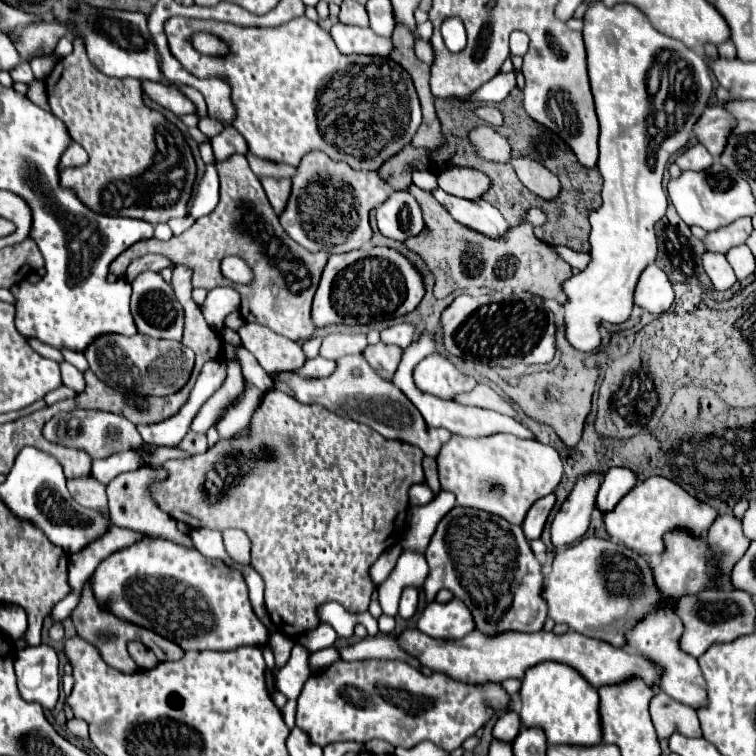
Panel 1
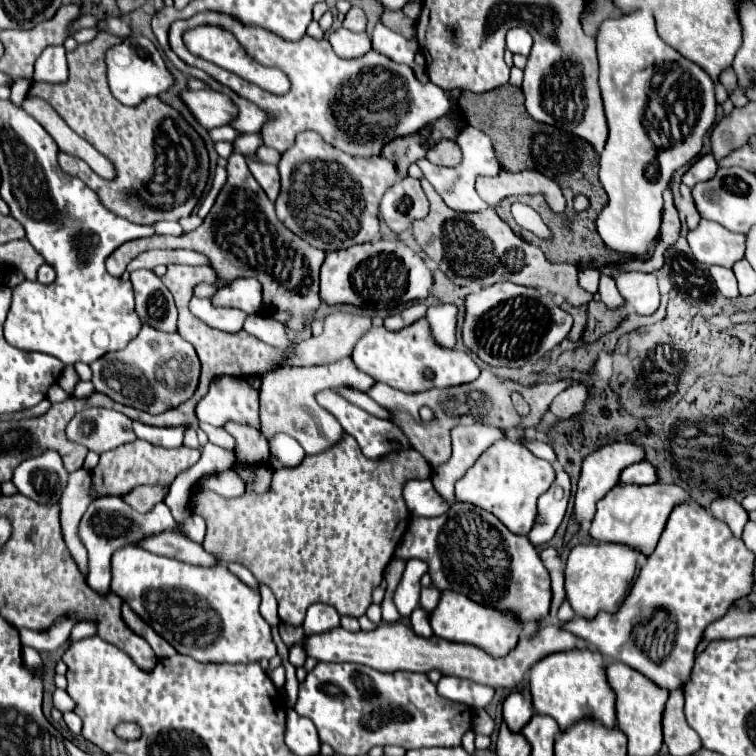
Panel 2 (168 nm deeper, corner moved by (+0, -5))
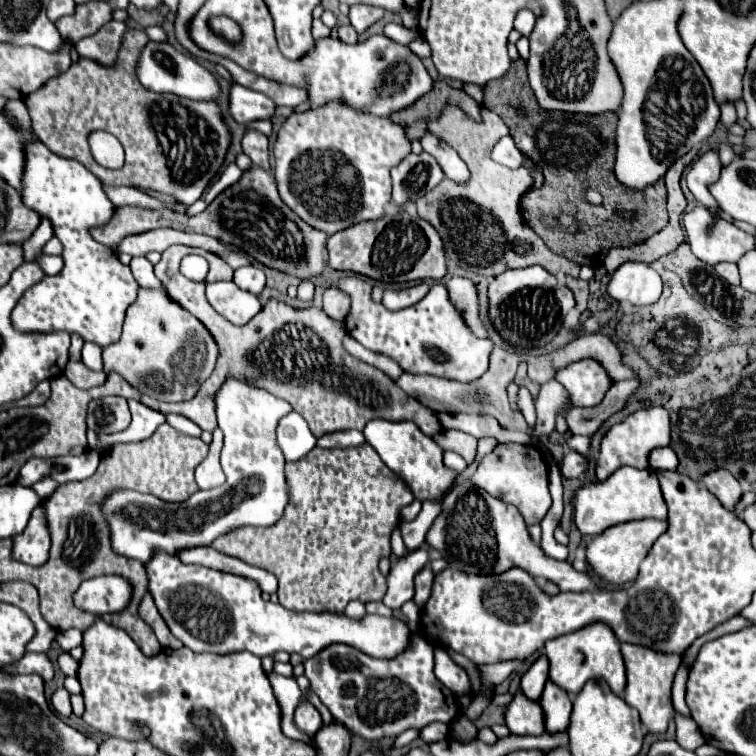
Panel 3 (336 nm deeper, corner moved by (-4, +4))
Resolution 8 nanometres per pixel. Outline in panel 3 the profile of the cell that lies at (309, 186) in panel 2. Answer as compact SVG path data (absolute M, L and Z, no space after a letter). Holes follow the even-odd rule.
M326 102L314 110L292 114L278 132L274 144L274 176L278 182L278 192L284 204L294 210L304 222L326 232L328 236L356 224L362 220L376 220L384 216L384 206L390 202L390 168L410 154L410 142L404 126L392 122L392 118L382 118L356 110L346 102Z

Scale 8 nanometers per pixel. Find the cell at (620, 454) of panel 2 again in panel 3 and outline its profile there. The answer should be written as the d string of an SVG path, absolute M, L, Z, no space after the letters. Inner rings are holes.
M664 406L642 408L630 414L624 422L612 426L600 444L600 456L596 462L596 476L598 480L608 478L622 466L632 466L638 470L648 468L648 454L658 446L670 444L670 412Z

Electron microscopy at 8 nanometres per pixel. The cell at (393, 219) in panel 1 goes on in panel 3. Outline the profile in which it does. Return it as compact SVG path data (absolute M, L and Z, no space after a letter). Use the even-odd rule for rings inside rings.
M410 152L400 164L392 168L392 200L396 204L416 200L430 192L442 178L444 172L440 164L428 152Z

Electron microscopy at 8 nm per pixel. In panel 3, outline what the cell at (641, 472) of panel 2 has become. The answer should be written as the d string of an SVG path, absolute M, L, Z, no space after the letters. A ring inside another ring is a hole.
M670 446L652 450L652 454L650 454L650 468L652 470L676 470L678 468L676 452Z

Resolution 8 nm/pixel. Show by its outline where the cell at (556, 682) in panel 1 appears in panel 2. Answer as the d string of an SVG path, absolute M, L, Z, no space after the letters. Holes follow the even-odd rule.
M566 651L552 653L540 659L530 669L528 689L532 695L532 707L538 715L548 715L556 719L560 731L576 725L582 719L594 719L604 727L616 725L614 713L614 693L606 681L604 659L598 651Z

